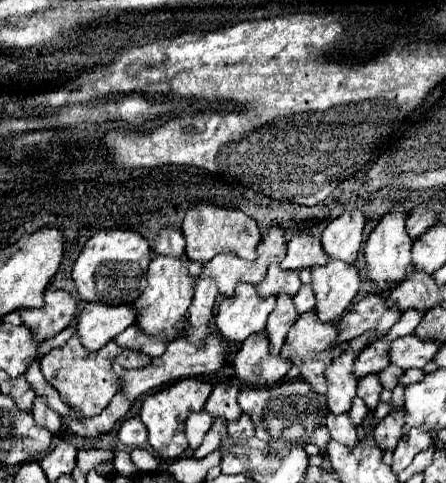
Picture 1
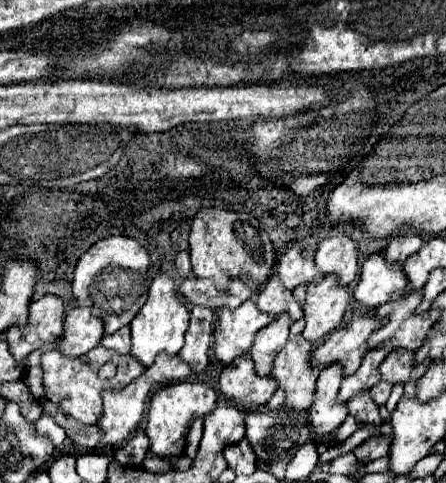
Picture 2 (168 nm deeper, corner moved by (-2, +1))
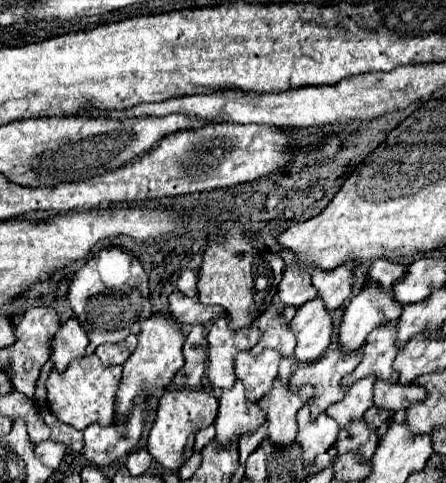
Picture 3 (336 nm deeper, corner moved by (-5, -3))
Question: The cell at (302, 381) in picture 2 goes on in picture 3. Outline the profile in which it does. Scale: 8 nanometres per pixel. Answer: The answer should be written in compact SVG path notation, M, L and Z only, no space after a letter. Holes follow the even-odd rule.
M277 377L273 381L273 389L259 401L261 407L267 411L267 425L269 425L269 435L273 443L279 445L289 445L295 441L297 435L297 411L301 405L311 399L315 389L311 385L305 385L297 391L293 391L291 385L283 385L281 379Z

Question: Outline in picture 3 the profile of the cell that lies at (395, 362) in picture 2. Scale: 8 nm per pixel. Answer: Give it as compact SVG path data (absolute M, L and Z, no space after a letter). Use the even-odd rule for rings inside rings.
M375 381L375 405L387 407L391 411L399 411L403 407L409 407L417 401L423 401L427 397L427 389L417 383L387 383L387 381Z

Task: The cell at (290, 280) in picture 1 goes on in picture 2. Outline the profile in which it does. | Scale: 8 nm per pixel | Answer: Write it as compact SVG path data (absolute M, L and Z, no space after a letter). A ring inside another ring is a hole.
M272 275L264 289L258 295L258 307L260 311L278 317L280 313L288 313L290 321L302 319L302 307L296 303L292 291L284 291L284 285L280 283L278 275Z

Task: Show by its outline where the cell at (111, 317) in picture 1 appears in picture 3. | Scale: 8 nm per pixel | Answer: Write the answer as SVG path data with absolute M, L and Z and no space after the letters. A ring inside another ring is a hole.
M75 317L63 323L51 345L51 359L55 363L55 369L65 371L73 359L81 359L85 355L87 345L89 337Z

